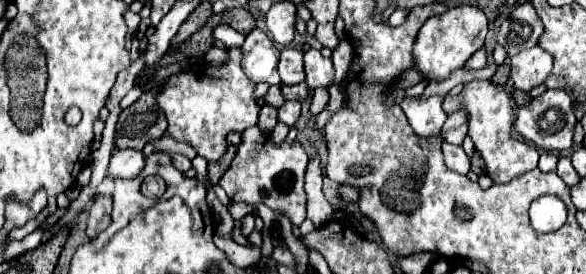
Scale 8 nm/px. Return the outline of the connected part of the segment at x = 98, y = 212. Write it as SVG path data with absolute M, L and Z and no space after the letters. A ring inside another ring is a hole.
M97 195L95 203L89 211L89 225L87 225L87 237L93 239L97 237L101 231L105 231L111 223L111 199Z

